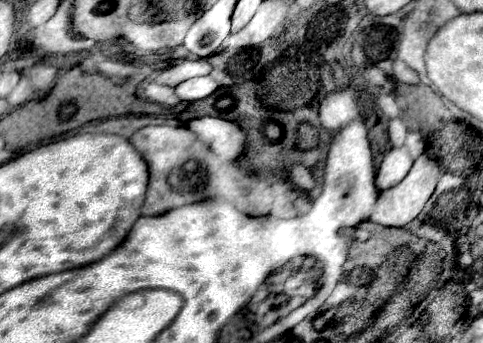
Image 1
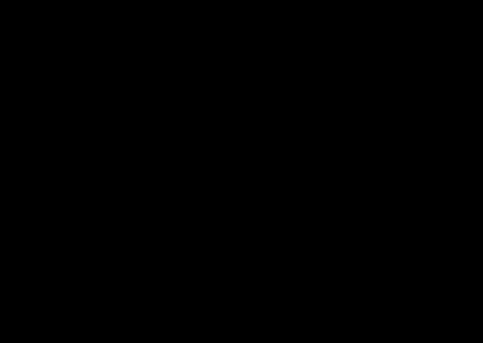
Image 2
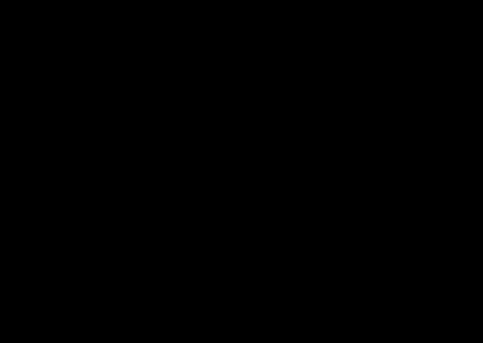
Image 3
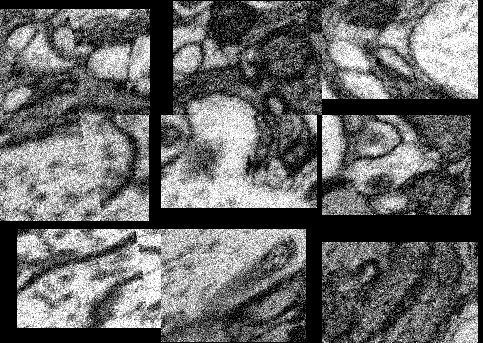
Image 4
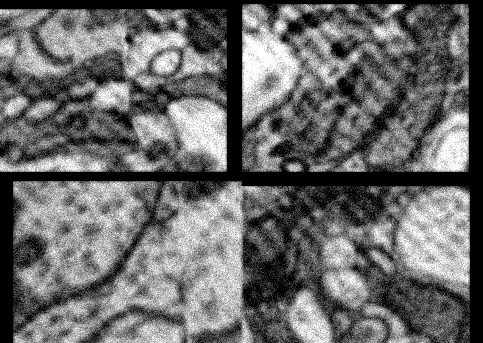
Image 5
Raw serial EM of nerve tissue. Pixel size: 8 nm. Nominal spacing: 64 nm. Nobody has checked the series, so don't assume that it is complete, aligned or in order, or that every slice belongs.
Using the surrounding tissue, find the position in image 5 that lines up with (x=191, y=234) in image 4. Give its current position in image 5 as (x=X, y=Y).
(x=202, y=236)

